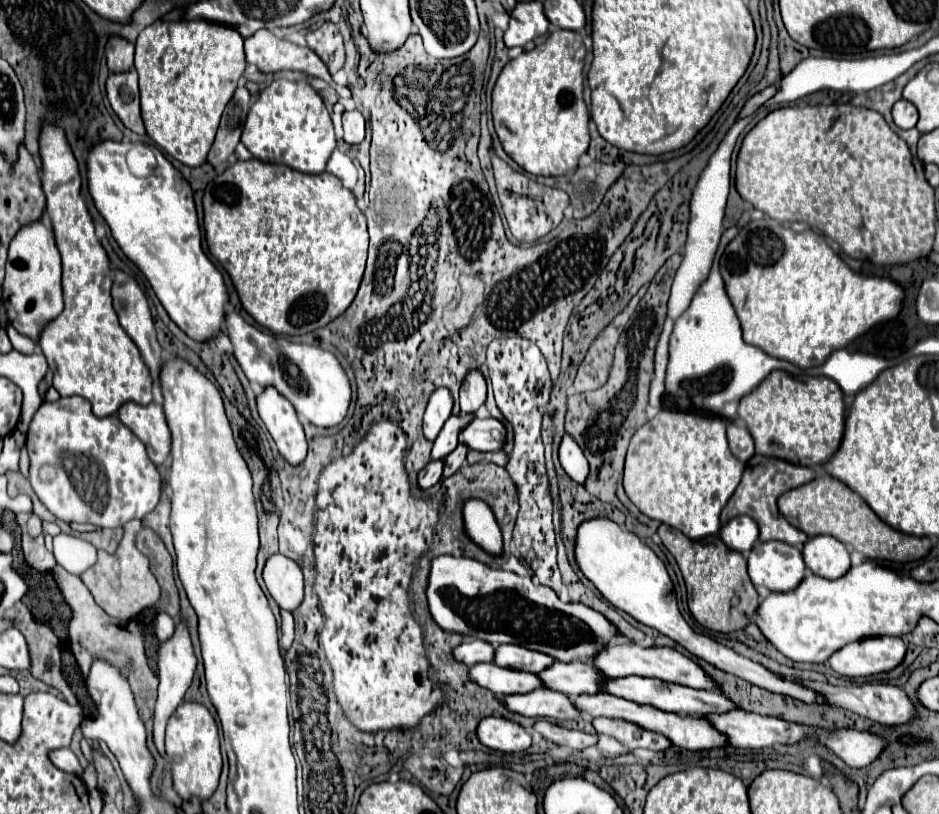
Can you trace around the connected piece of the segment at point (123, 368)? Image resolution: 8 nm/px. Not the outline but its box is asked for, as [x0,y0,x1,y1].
[40,125,152,417]

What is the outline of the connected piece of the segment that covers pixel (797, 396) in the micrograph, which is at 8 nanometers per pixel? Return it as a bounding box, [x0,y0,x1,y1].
[738,371,844,467]

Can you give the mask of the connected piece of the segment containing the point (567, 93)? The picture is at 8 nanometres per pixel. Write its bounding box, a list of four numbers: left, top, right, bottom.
[492,29,590,177]

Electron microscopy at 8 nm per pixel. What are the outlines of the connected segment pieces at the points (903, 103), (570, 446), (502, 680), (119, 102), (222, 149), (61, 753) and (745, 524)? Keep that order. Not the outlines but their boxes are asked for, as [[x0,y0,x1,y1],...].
[[892,99,918,129],[560,435,588,485],[468,663,542,695],[106,69,144,135],[208,85,250,167],[50,749,84,777],[722,517,758,553]]

